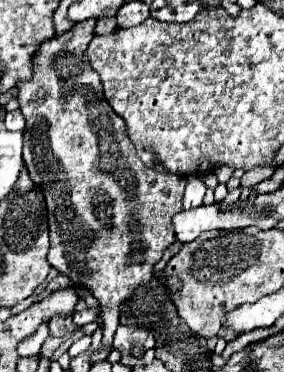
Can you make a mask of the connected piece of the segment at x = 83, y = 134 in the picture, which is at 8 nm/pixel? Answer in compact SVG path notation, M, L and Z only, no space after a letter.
M97 18L93 20L83 20L81 24L75 24L71 30L55 36L53 40L47 40L41 48L41 52L37 54L37 60L35 60L35 66L33 66L33 80L25 82L25 84L17 84L17 90L19 90L19 104L21 104L21 112L27 120L27 126L25 126L25 144L23 144L23 160L25 160L25 166L29 168L29 176L33 178L33 182L43 190L43 196L45 196L45 202L47 202L47 212L49 212L49 236L51 236L51 248L49 248L49 254L47 254L47 260L53 268L59 270L59 274L67 276L73 286L77 288L85 288L89 290L97 300L99 304L103 306L103 346L107 348L113 348L113 336L115 336L115 330L119 326L119 318L117 318L117 306L127 300L135 288L147 284L151 278L153 278L153 268L155 264L161 260L163 252L175 242L175 232L173 232L173 224L171 224L171 218L183 210L183 192L185 192L185 184L187 184L187 178L185 176L175 176L173 172L167 172L159 162L149 168L143 164L143 160L137 156L137 150L135 150L135 144L129 140L127 136L127 128L125 128L125 122L115 114L115 110L109 106L109 102L105 100L103 96L103 84L97 76L97 72L91 68L89 64L89 58L87 58L87 46L93 38L93 28L95 28L95 22Z

